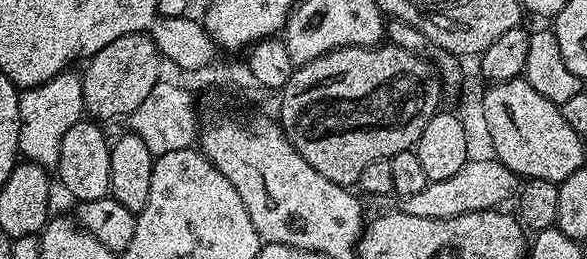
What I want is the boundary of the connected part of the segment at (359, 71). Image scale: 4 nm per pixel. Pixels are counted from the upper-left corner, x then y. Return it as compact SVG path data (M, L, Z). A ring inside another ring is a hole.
M391 45L339 47L337 51L326 53L306 65L295 68L292 76L286 81L283 90L278 95L280 97L278 122L284 128L284 135L294 145L296 152L314 169L318 169L318 173L322 173L322 177L326 177L326 181L334 181L340 187L351 188L353 185L359 184L362 177L362 169L366 169L366 165L370 165L373 161L378 161L379 159L392 159L398 153L415 148L416 142L422 137L422 129L426 129L426 125L430 125L430 117L434 117L436 112L441 110L440 91L442 92L442 80L436 74L435 67L423 54Z

